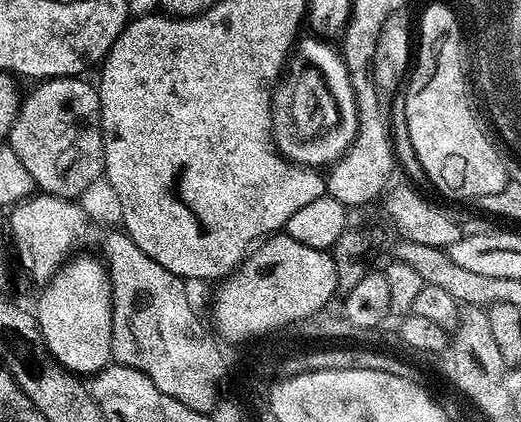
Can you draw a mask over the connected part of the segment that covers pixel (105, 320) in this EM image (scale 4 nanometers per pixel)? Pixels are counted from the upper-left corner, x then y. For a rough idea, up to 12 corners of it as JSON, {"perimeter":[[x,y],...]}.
{"perimeter":[[75,259],[39,299],[39,332],[66,371],[112,362],[111,279]]}

